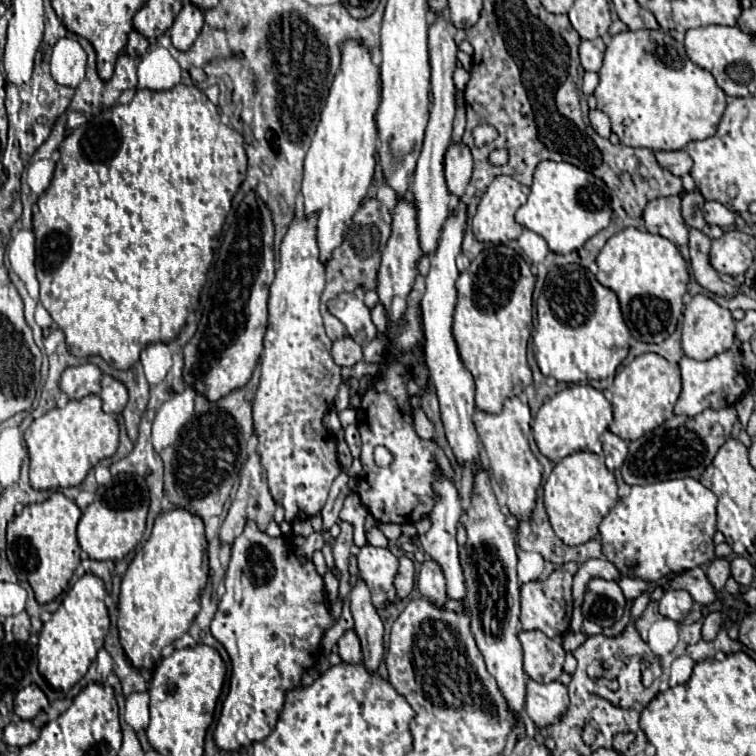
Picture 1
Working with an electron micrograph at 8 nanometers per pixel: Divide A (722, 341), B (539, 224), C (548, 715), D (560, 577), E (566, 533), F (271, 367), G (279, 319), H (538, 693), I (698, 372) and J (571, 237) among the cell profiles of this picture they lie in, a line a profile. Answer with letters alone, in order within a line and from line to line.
A
B J
C H
D
E
F G
I

